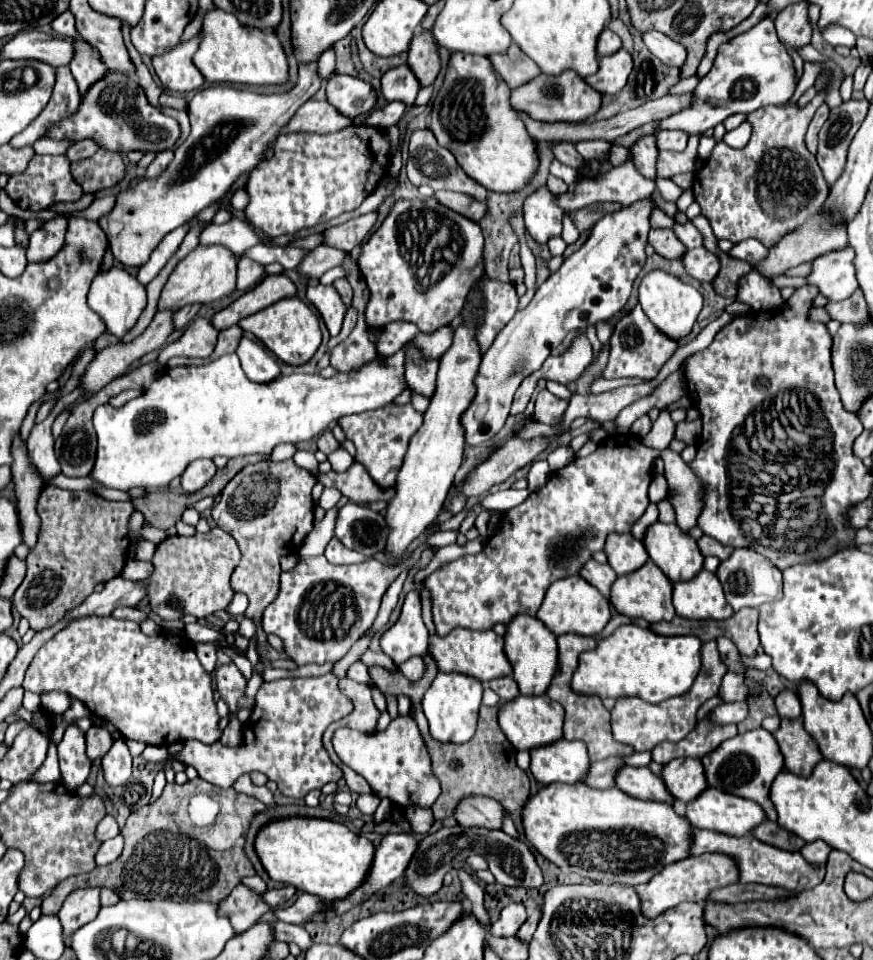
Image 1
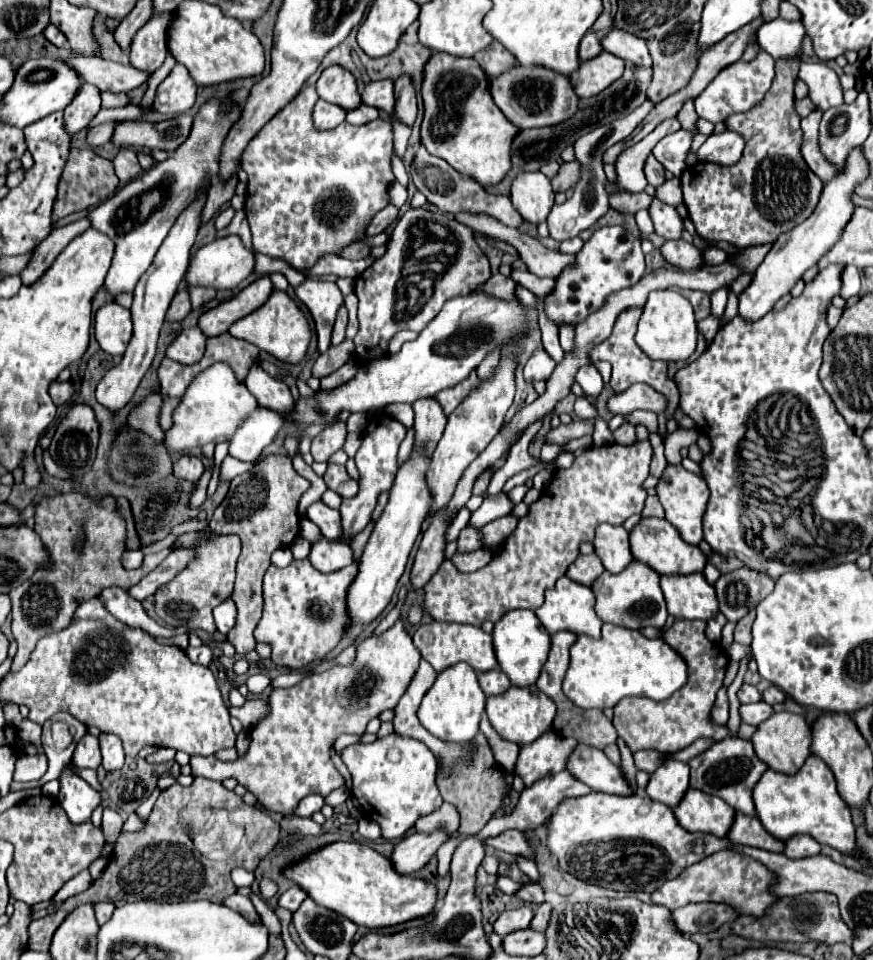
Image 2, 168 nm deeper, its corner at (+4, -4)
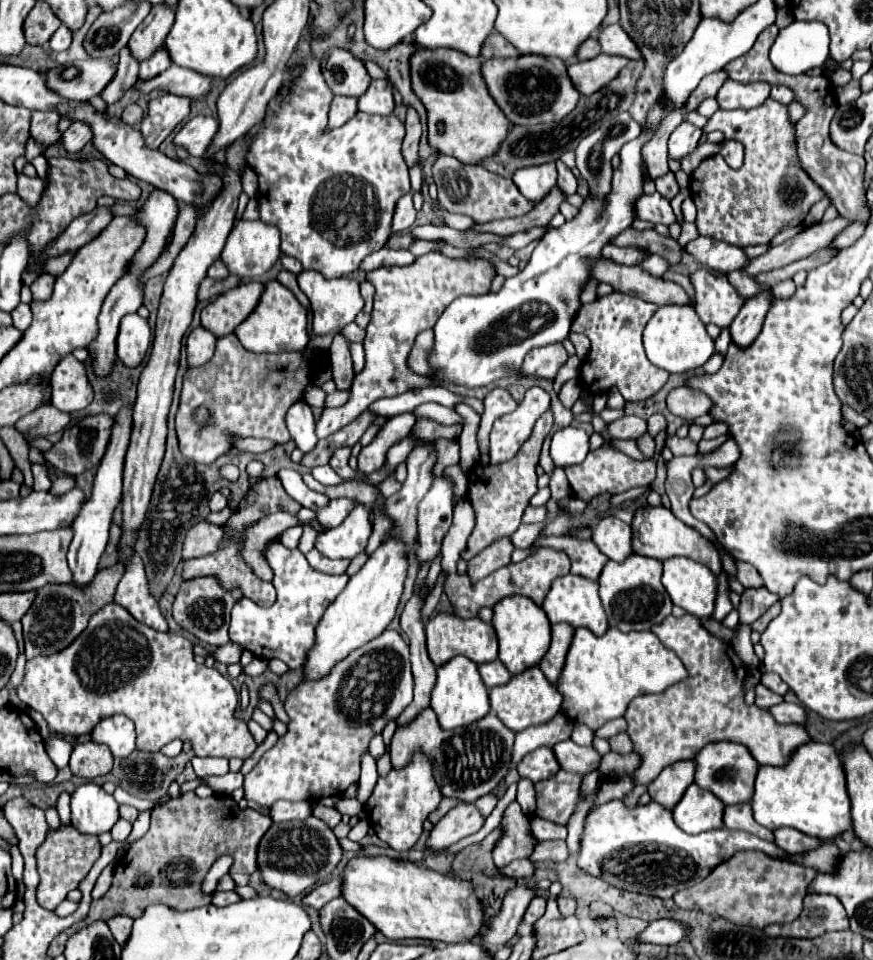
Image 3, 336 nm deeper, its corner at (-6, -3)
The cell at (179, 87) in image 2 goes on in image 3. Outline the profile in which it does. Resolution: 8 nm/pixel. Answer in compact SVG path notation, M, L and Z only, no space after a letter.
M163 94L149 100L149 114L141 120L141 134L145 144L151 150L157 150L159 144L175 130L179 122L189 116L191 100L177 94Z

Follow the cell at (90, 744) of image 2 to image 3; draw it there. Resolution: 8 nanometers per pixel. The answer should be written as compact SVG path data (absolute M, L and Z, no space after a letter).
M97 742L77 744L71 752L69 768L75 776L81 776L81 778L103 776L113 768L111 750L105 744L97 744Z

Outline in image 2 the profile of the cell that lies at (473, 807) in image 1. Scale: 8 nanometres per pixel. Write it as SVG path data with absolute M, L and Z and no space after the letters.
M515 829L505 831L505 835L495 837L495 841L491 839L489 845L499 849L499 851L511 853L511 855L521 855L521 857L527 857L527 859L535 859L535 851L527 843L527 837L525 837L523 831L515 831Z

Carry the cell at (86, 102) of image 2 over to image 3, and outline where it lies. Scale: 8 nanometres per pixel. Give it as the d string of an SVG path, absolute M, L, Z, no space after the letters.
M73 122L65 132L63 132L63 146L69 154L79 154L81 148L93 138L91 126L87 122Z

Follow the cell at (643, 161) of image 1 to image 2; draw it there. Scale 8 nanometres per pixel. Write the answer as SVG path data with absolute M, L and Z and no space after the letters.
M653 155L645 163L645 175L647 175L649 185L653 185L653 187L659 187L659 185L665 183L665 169L659 161L653 159Z

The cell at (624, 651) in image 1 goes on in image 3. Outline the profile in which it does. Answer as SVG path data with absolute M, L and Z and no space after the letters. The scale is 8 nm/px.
M577 628L557 690L565 696L563 698L563 710L569 716L569 720L585 724L591 730L599 730L605 722L623 716L629 702L635 696L639 696L639 694L661 694L669 686L685 680L685 676L687 676L687 670L685 670L683 662L677 658L677 654L673 650L663 646L661 640L653 632L637 632L637 630L621 632L615 628L609 628L605 636L597 638L591 630Z

